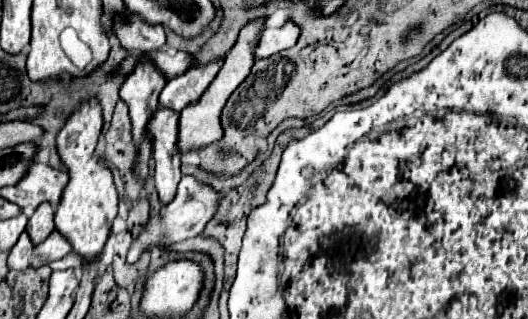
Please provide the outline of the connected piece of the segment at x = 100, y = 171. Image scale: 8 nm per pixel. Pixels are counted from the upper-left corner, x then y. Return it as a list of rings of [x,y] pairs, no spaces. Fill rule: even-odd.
[[[89,98],[73,110],[73,114],[67,118],[65,126],[57,134],[57,152],[63,166],[67,168],[69,182],[63,188],[61,202],[55,210],[55,228],[85,260],[97,258],[103,252],[111,224],[117,216],[117,190],[113,184],[113,174],[105,166],[105,162],[95,156],[101,126],[101,106],[95,98]]]

